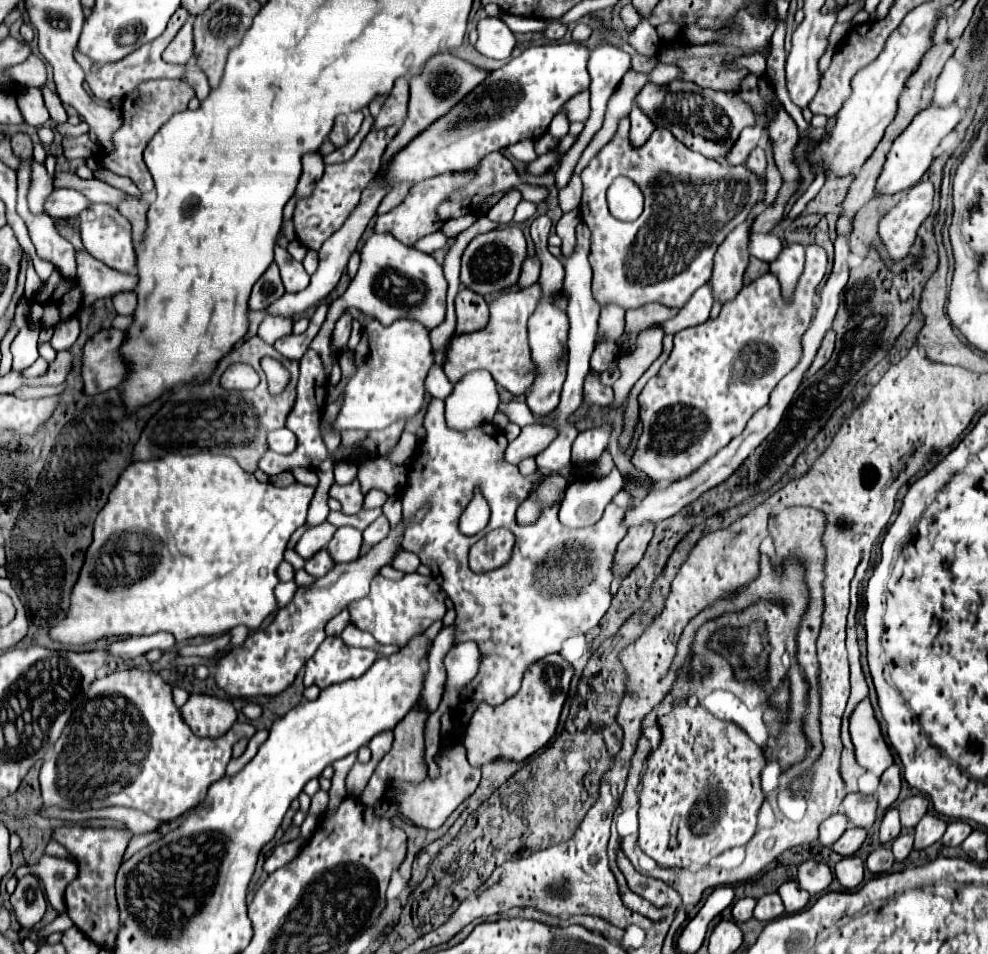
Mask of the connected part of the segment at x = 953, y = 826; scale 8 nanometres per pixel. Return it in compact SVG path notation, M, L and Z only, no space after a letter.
M952 821L952 823L948 825L944 837L942 837L942 843L956 847L956 845L960 845L970 833L972 833L972 827L970 827L968 823L964 823L964 821Z

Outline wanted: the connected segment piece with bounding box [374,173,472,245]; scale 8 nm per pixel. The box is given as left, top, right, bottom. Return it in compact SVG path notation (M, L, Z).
M442 173L438 177L432 179L424 179L420 183L414 185L414 189L408 193L406 201L402 205L398 205L394 211L378 215L376 217L376 233L390 233L394 239L398 239L404 245L414 245L418 239L438 231L442 227L442 223L436 219L436 205L454 191L454 187L468 183L468 179L472 179L472 173L462 173L462 175L450 175L450 173Z

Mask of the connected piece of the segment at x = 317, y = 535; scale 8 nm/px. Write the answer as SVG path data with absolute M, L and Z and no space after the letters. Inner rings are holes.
M322 523L318 527L312 527L310 531L304 533L304 539L300 539L300 543L296 545L296 551L304 559L310 559L314 553L318 553L320 549L324 549L330 543L334 533L336 533L336 527L330 523Z

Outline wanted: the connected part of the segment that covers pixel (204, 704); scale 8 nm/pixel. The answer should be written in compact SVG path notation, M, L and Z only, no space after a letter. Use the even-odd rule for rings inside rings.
M190 695L180 707L180 715L198 737L220 737L236 723L232 703L210 695Z

